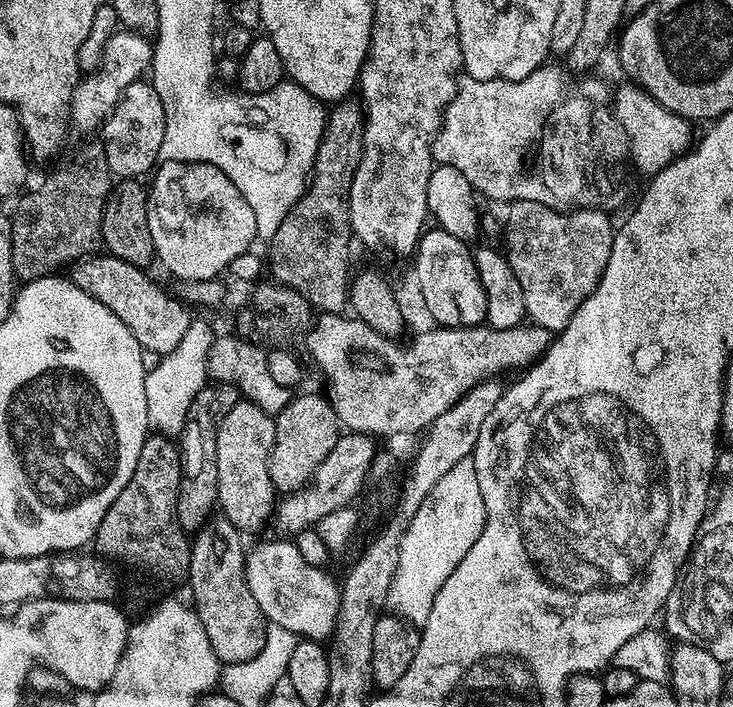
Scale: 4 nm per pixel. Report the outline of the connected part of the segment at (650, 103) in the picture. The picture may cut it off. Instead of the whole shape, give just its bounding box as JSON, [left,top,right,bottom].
[614,82,694,174]

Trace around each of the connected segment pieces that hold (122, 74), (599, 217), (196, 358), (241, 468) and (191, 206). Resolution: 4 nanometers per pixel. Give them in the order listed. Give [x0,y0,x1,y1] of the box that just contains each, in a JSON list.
[[70,30,152,131],[504,200,614,331],[146,324,214,438],[216,398,278,533],[146,160,257,281]]

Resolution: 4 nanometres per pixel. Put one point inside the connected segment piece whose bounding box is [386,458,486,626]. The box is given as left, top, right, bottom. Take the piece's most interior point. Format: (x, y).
(454, 513)

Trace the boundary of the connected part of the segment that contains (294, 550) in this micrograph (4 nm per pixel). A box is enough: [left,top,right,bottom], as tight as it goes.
[244,538,341,641]

